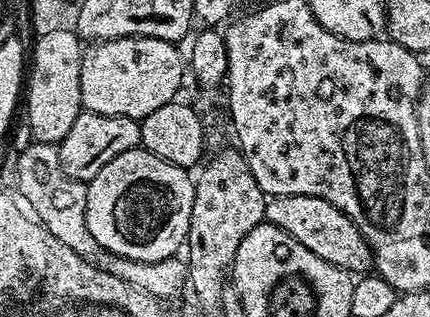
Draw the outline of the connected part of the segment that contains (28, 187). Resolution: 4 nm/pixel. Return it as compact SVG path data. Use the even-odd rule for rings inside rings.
M34 141L27 149L16 156L19 173L19 189L24 199L38 213L47 229L69 249L79 254L83 261L93 265L97 271L111 273L128 284L138 285L160 299L177 296L188 286L188 264L180 257L173 256L157 262L139 262L134 259L120 258L110 251L103 251L95 237L91 237L87 227L87 187L84 180L71 178L62 169L58 146L52 143ZM181 259L181 260L180 260Z

